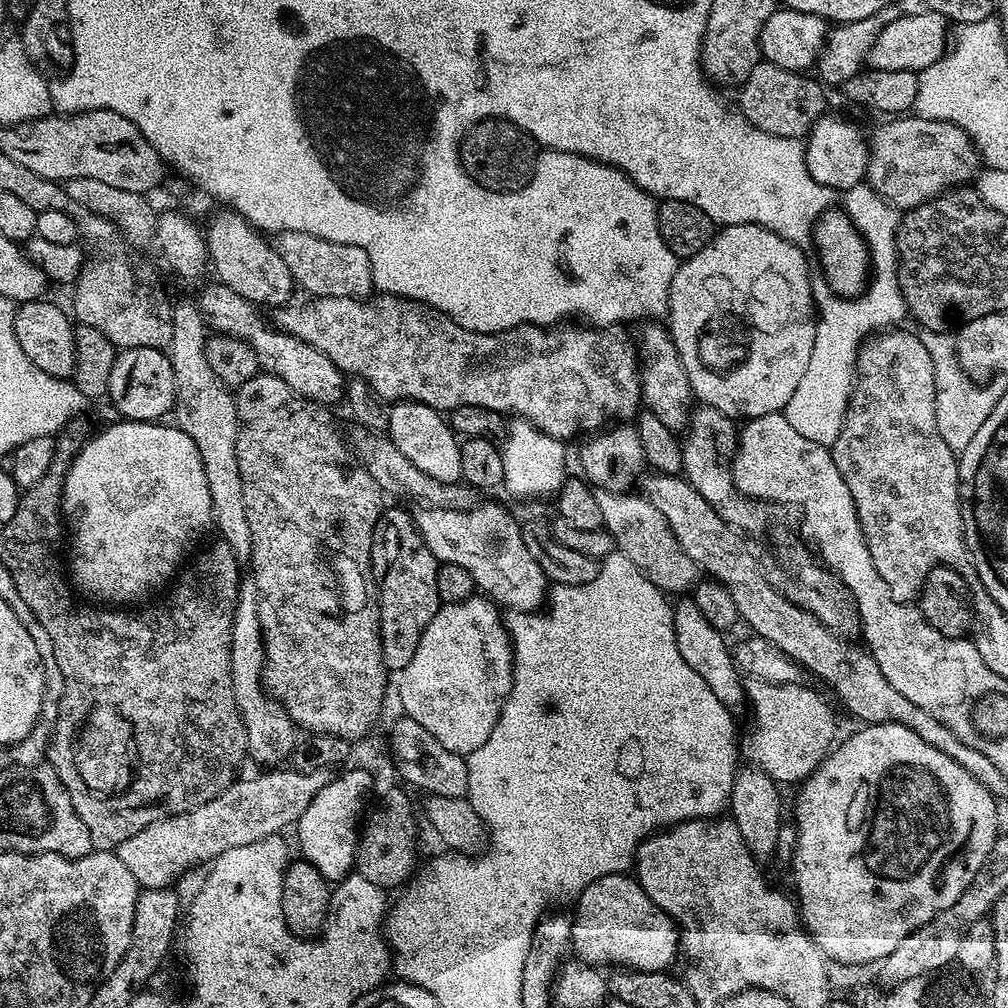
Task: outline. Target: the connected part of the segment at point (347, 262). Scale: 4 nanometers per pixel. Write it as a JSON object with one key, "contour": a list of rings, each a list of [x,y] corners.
{"contour":[[[281,232],[275,237],[276,253],[286,262],[293,281],[309,293],[309,297],[368,298],[373,295],[370,258],[362,246],[350,246],[322,240],[305,232]]]}

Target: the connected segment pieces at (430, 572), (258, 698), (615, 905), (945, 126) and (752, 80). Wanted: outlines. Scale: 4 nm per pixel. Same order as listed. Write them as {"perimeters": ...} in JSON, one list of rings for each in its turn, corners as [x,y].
{"perimeters":[[[[385,507],[372,533],[372,575],[379,578],[380,641],[382,658],[389,673],[399,674],[406,666],[410,666],[410,658],[414,658],[414,650],[418,650],[418,642],[422,642],[426,626],[430,626],[434,614],[438,614],[442,606],[438,598],[439,569],[436,556],[430,554],[430,546],[426,546],[422,534],[416,529],[413,513],[404,508]]],[[[251,578],[240,581],[240,597],[236,599],[236,609],[232,619],[232,649],[230,650],[230,678],[234,690],[234,702],[240,711],[242,722],[246,726],[246,742],[248,743],[248,756],[264,770],[276,770],[287,765],[292,758],[292,751],[298,743],[297,725],[286,714],[286,710],[272,696],[269,696],[264,686],[264,639],[262,626],[258,618],[258,593],[256,583]]],[[[621,874],[618,876],[607,876],[606,878],[598,878],[594,882],[590,882],[590,886],[586,886],[586,890],[582,890],[580,899],[575,901],[574,915],[572,916],[572,952],[575,959],[581,960],[583,964],[590,964],[593,966],[605,966],[604,964],[616,964],[612,966],[619,966],[624,970],[635,970],[638,972],[662,972],[671,969],[672,963],[678,960],[678,953],[680,952],[680,930],[676,927],[675,922],[672,921],[668,915],[663,912],[658,906],[654,906],[654,902],[650,902],[650,898],[646,894],[646,890],[642,890],[642,886],[637,882],[635,875]]],[[[915,114],[885,120],[888,121],[878,125],[872,136],[870,132],[866,183],[893,208],[917,208],[950,188],[967,185],[977,175],[982,164],[980,153],[958,126]]],[[[758,62],[742,81],[738,111],[758,130],[778,138],[807,137],[820,117],[825,115],[828,100],[824,97],[825,85],[819,79],[811,80],[804,72],[791,72],[777,64]]]]}

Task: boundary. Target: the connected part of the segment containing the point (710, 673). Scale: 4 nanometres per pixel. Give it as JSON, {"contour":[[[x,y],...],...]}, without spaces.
{"contour":[[[691,598],[677,600],[680,601],[675,601],[670,631],[676,640],[678,654],[682,654],[686,666],[690,666],[690,670],[699,674],[702,682],[706,682],[706,686],[714,690],[718,702],[722,702],[729,710],[745,707],[746,684],[740,669],[736,667],[730,644],[728,648],[727,642],[724,641],[727,640],[725,633],[719,632],[717,628],[710,626],[710,622],[706,622],[706,618],[702,618],[702,610],[698,610],[698,606]]]}

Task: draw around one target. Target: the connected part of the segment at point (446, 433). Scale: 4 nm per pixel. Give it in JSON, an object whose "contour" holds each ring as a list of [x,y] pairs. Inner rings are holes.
{"contour":[[[402,400],[391,405],[386,432],[392,437],[394,446],[398,446],[398,450],[402,450],[422,474],[430,474],[430,478],[438,478],[438,482],[455,484],[461,479],[461,441],[453,432],[451,423],[440,416],[443,415],[435,408],[413,400]]]}

